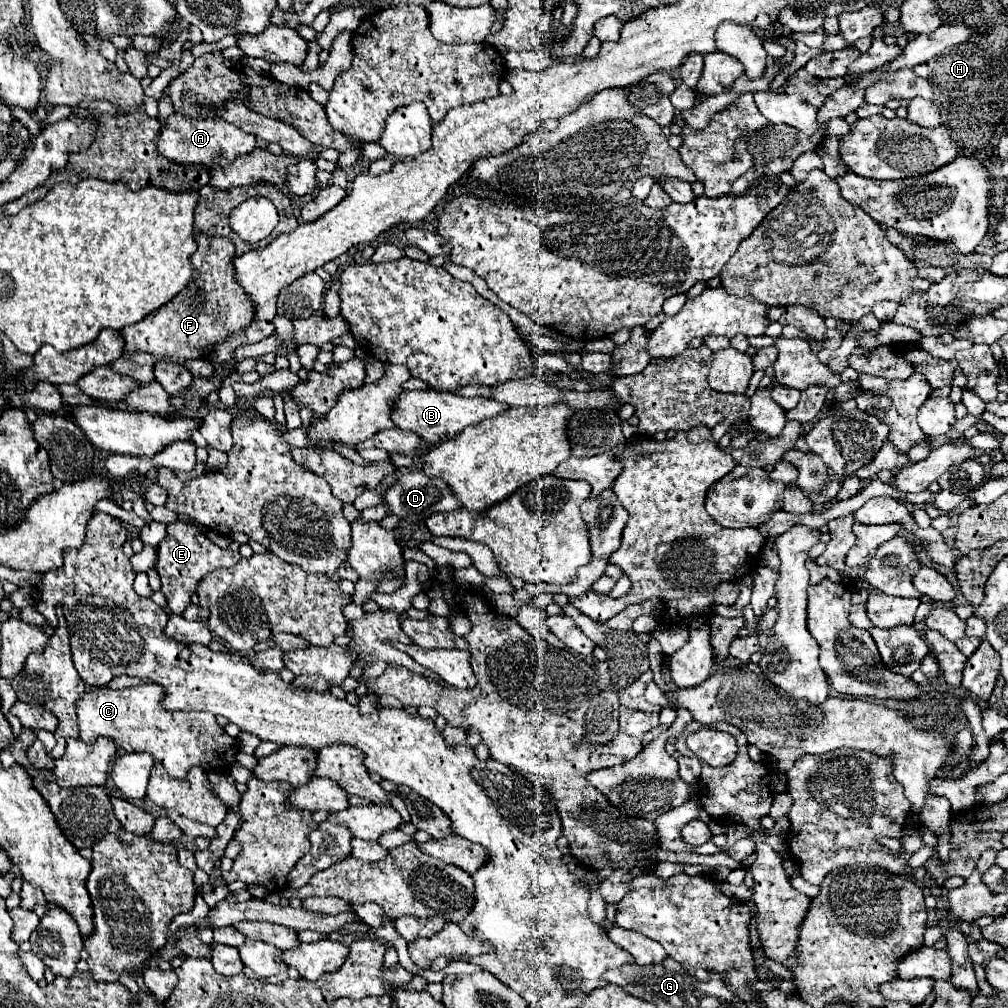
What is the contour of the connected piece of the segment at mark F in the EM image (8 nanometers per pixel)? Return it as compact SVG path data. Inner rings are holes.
M196 233L198 251L190 257L194 265L192 285L196 289L180 291L170 305L164 305L152 311L142 321L124 327L120 333L126 341L124 355L130 351L146 351L156 359L164 361L182 361L182 359L202 359L216 341L224 341L230 333L236 333L250 325L252 321L252 303L246 293L234 281L234 243L230 237L206 237Z

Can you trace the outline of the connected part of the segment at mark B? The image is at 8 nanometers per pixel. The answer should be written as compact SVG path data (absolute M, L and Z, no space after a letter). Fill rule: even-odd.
M434 389L404 391L404 393L400 393L400 397L394 403L392 421L400 429L414 431L426 443L442 443L442 441L462 433L468 425L478 425L480 421L496 417L506 409L508 409L506 405L502 405L494 399L486 399L486 397L466 399L466 397L460 397L454 393L442 393L442 391L434 391Z

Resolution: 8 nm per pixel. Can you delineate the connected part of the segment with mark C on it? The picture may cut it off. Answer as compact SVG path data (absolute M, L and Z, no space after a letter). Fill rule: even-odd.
M146 683L146 685L126 687L126 689L106 689L106 687L100 687L94 691L88 689L84 697L78 699L78 705L76 705L78 723L80 723L80 739L84 743L94 743L100 735L104 735L114 739L114 743L122 747L124 751L146 751L154 757L156 763L164 765L166 771L178 779L184 779L194 765L200 765L204 771L210 771L210 769L226 769L232 763L236 763L236 753L238 753L236 739L224 733L224 729L216 723L214 715L166 711L160 705L162 697L164 697L164 691L156 683Z

